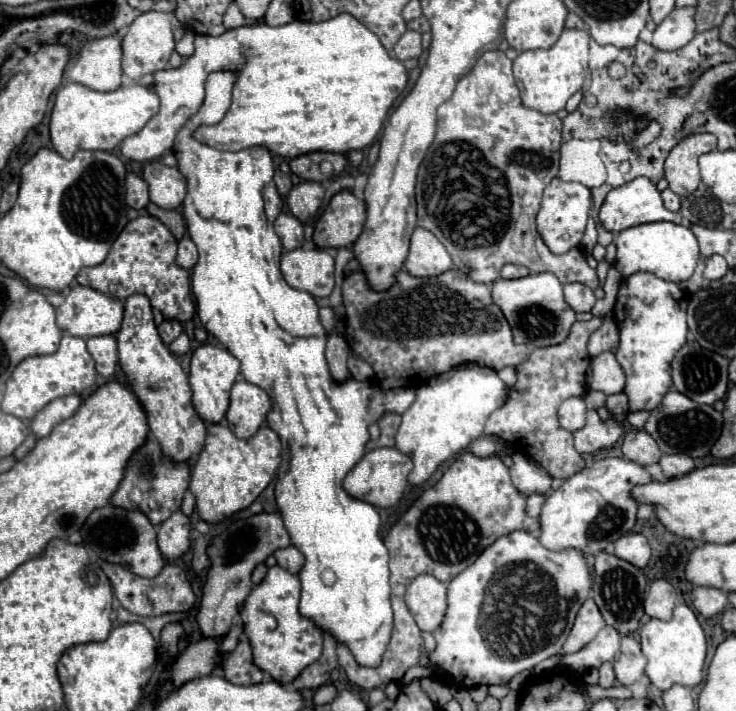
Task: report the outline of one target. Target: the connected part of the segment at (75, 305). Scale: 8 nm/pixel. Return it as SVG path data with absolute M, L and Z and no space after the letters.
M73 286L71 292L65 296L65 302L55 310L57 324L63 328L63 332L69 332L71 336L89 338L89 336L103 336L103 334L115 334L123 320L123 302L117 298L111 298L107 294L101 294L87 286Z

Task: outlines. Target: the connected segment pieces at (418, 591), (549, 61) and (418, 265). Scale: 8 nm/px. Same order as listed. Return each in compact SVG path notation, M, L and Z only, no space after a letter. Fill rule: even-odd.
M419 574L405 592L405 602L425 632L433 632L441 626L447 610L447 584L431 574Z
M565 28L555 46L547 50L521 52L513 60L513 74L517 84L521 86L523 106L543 114L555 114L563 110L567 100L581 90L589 74L589 42L591 36L585 30Z
M415 228L403 266L411 276L439 276L453 268L453 260L431 232Z

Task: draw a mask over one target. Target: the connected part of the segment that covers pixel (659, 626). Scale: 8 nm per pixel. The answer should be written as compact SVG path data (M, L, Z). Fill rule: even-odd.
M679 604L673 612L671 620L651 618L639 628L639 646L647 658L645 674L651 684L659 690L667 690L673 684L681 686L697 686L703 680L703 664L707 656L707 640L705 632L697 620L697 614L687 606Z

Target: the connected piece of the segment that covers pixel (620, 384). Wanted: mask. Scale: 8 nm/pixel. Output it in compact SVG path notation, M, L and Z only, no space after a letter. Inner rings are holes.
M603 352L591 358L587 370L587 386L589 390L599 390L603 394L619 394L625 388L625 374L615 360L613 352Z

